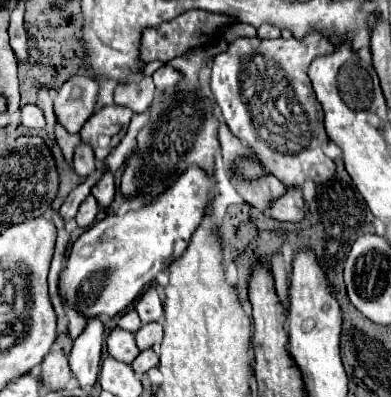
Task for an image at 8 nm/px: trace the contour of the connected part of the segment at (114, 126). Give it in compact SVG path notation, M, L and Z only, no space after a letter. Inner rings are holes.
M106 105L106 107L98 109L98 111L84 123L84 127L80 129L80 137L82 137L84 143L92 145L98 163L102 163L102 161L106 159L106 155L110 153L110 149L100 149L100 147L98 147L98 143L96 143L98 135L104 133L104 135L116 137L116 135L126 133L128 123L130 123L130 117L132 117L132 111L128 111L128 107Z

